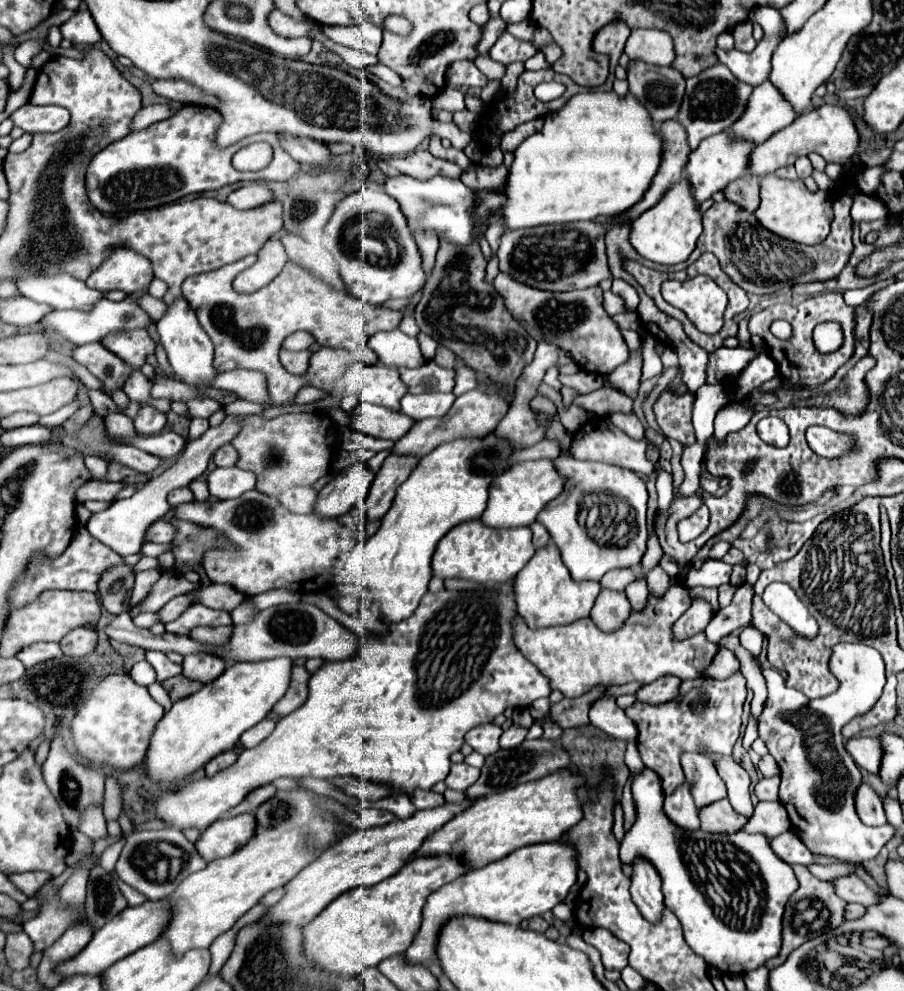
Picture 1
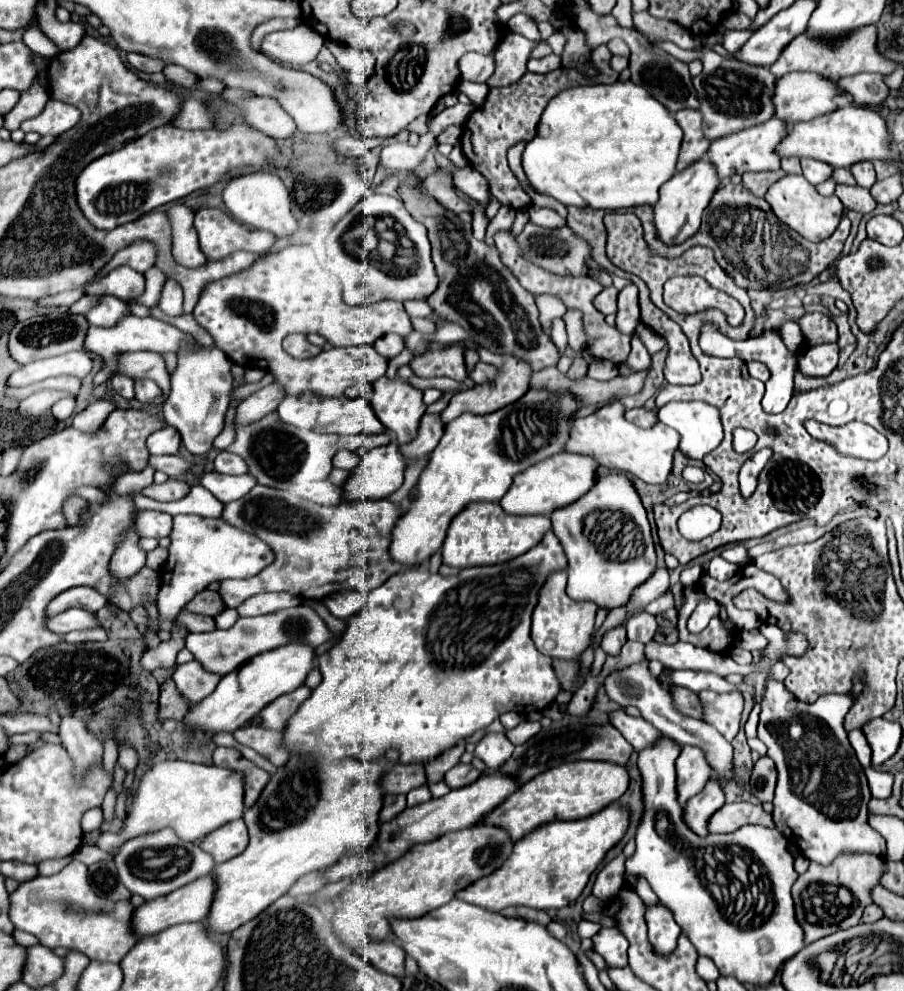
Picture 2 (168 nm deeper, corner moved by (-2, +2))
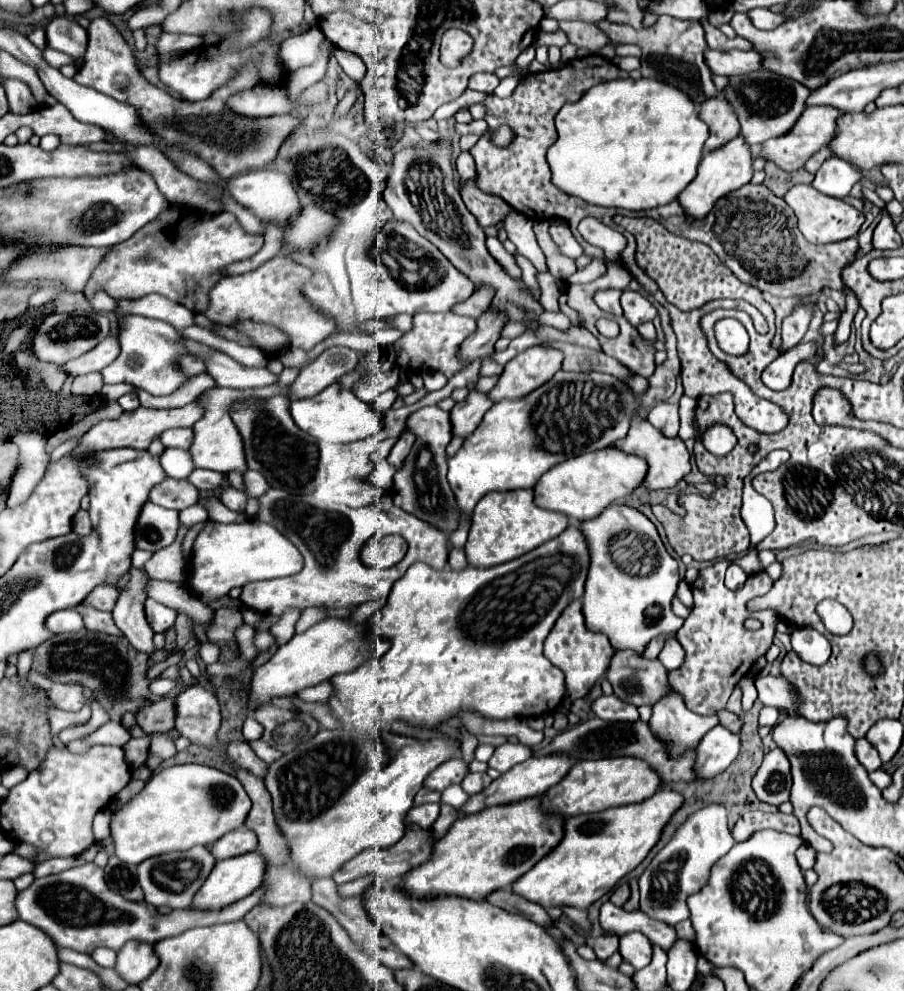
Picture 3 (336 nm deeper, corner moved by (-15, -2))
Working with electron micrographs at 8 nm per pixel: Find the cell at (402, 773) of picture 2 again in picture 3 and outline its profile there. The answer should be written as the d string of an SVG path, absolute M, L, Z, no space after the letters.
M451 758L447 762L443 762L441 766L437 766L423 782L425 788L429 790L435 790L435 792L443 792L447 786L451 784L457 784L465 778L467 774L467 764L461 760L461 758Z

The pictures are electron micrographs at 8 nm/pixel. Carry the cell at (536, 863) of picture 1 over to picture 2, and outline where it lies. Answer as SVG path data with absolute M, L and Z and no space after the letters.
M610 804L604 810L570 822L548 822L534 834L526 834L514 846L512 856L492 874L460 890L456 898L500 912L508 906L528 906L536 910L560 910L574 902L586 888L592 872L626 834L630 826L630 808Z

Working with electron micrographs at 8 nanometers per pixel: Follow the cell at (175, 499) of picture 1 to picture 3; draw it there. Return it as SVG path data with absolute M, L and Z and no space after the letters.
M167 478L163 484L159 484L151 490L149 500L157 506L163 506L163 508L185 510L185 508L197 504L199 490L195 486L191 486L187 480Z

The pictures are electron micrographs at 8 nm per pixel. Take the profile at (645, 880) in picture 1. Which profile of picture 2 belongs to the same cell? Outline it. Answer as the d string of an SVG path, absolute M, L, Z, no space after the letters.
M662 904L646 908L646 924L648 924L648 938L650 944L654 946L654 952L662 956L674 952L682 930L674 922L670 910L664 908Z

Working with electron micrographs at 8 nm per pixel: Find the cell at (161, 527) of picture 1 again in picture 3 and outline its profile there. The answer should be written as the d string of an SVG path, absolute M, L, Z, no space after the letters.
M147 502L141 510L135 534L135 548L157 552L175 542L179 530L179 512Z

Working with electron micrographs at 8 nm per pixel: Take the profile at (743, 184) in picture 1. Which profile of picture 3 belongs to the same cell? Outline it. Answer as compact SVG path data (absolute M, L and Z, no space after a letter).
M765 164L765 186L775 194L775 196L783 196L791 186L795 184L811 184L813 174L801 170L795 172L783 172L779 170L775 164Z

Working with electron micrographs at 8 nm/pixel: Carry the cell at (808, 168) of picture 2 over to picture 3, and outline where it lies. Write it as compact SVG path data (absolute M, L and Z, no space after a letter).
M831 156L817 170L813 188L833 198L845 198L853 188L853 184L859 180L861 180L861 172L855 166L851 166L849 162L843 162L841 158Z

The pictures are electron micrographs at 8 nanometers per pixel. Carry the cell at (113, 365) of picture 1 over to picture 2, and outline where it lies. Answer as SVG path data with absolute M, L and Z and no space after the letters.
M154 352L122 354L118 358L118 372L126 374L130 378L156 380L156 384L162 388L164 396L168 396L168 392L170 392L170 376L168 376L162 354L154 354Z

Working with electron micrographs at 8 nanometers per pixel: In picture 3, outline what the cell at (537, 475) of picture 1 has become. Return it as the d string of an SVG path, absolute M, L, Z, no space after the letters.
M603 448L591 454L581 454L569 458L567 462L561 462L559 466L553 466L549 472L543 474L543 478L539 478L533 488L535 504L545 510L561 512L571 520L595 518L609 504L621 502L627 494L631 494L641 484L645 472L647 462L643 458L625 454L615 448Z

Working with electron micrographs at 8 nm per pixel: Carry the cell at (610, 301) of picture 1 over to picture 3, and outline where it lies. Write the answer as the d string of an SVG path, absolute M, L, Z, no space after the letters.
M601 290L601 292L595 294L595 304L597 304L603 312L607 312L607 314L621 316L623 310L621 310L619 298L621 298L621 292L619 292L619 290Z

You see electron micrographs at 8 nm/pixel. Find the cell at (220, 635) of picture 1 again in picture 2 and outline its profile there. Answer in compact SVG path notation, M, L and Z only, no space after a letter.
M180 610L176 622L182 622L182 626L188 628L188 632L210 632L212 628L216 628L214 618L210 616L200 616L188 610Z

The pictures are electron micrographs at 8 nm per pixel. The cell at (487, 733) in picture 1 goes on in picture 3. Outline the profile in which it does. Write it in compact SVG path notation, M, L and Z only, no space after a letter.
M505 742L505 744L495 748L495 752L493 752L491 760L489 760L489 766L499 770L499 772L507 772L509 768L513 768L515 764L525 762L527 758L531 758L531 748L527 748L523 744Z

